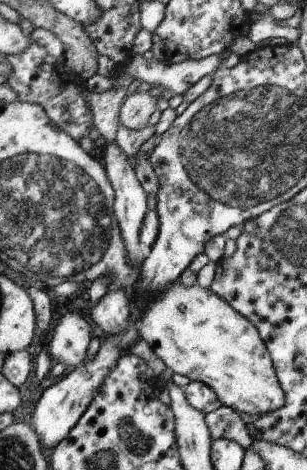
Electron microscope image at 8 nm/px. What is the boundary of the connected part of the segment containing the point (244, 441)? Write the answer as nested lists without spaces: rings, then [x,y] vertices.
[[[223,406],[216,411],[206,413],[204,419],[212,441],[220,438],[230,439],[244,450],[252,446],[254,439],[248,431],[248,425],[234,409]]]

